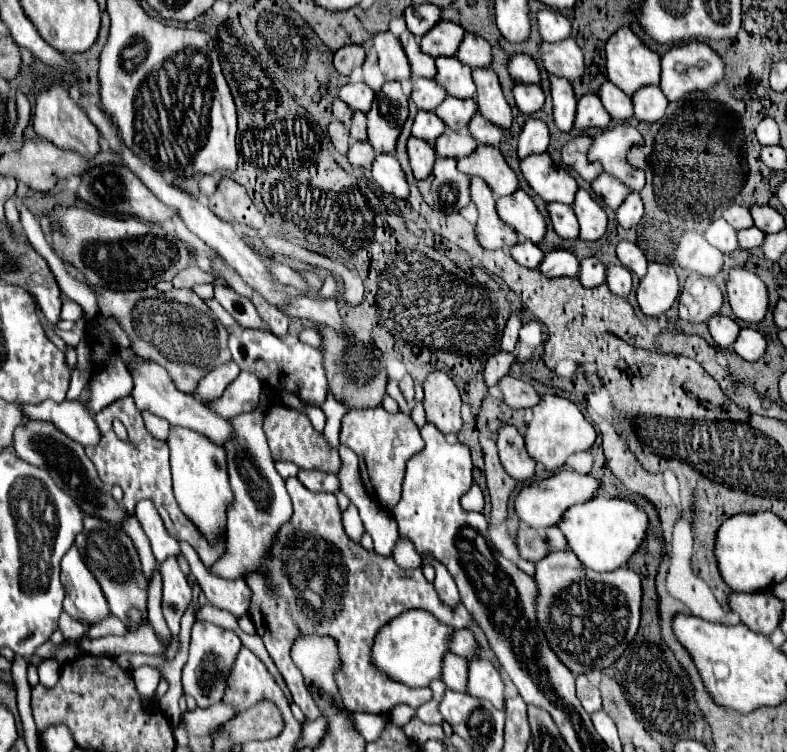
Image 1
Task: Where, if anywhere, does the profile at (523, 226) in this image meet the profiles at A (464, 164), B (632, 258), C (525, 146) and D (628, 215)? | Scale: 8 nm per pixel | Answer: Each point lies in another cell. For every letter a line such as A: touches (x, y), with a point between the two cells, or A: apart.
A: touches (507, 195)
B: apart
C: apart
D: apart

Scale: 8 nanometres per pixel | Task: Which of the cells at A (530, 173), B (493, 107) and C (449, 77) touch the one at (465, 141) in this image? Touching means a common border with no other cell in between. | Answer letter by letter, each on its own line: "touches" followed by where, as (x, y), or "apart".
A: apart
B: apart
C: apart

